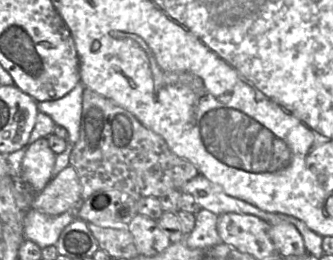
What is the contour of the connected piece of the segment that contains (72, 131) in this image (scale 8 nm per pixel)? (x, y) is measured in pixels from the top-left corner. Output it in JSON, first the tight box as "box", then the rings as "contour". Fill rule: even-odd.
{"box":[37,82,85,144],"contour":[[[79,82],[60,99],[37,102],[39,112],[48,115],[56,125],[67,130],[71,144],[75,144],[79,139],[84,89],[85,86]]]}

